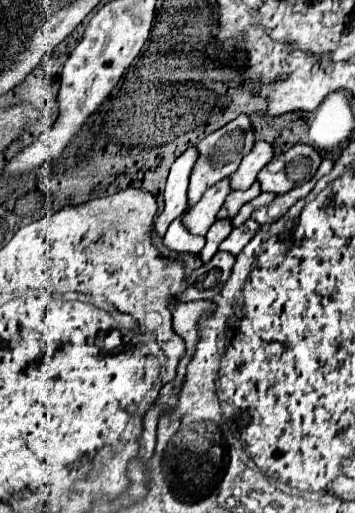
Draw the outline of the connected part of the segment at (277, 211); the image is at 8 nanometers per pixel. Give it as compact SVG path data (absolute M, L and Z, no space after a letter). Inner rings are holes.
M309 180L309 182L305 182L305 184L301 184L301 186L295 186L293 190L289 190L289 192L285 192L285 194L279 194L279 196L275 196L275 200L269 204L269 206L263 206L263 208L259 208L259 210L255 210L253 214L251 214L251 218L255 220L255 222L259 222L259 224L265 224L265 222L275 222L275 220L279 220L299 198L303 198L303 196L307 196L307 192L315 186L315 182L317 180Z

